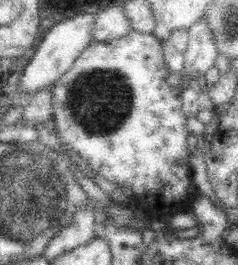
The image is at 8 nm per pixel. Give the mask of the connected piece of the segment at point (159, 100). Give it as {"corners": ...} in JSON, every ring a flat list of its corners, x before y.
{"corners":[[130,32,120,38,115,38,110,41,100,41,100,43,92,42,74,61,73,67,67,73,62,74,50,87,49,99,52,110,53,129,57,132,57,137,63,145,69,147,70,150,80,156,82,161,94,171,95,174,107,179,112,183,117,183,124,188,128,187,132,190,131,200,137,200,140,207,146,207,152,211,152,214,162,215,162,217,169,217,170,215,189,208,191,203,190,198,190,184,191,180,191,156,188,154,188,144,186,144,188,131,186,129,187,116,182,111,182,102,180,94,173,91,172,86,166,82,166,76,169,69,164,61,163,50,161,43,154,40,149,34,140,34,137,32]]}

